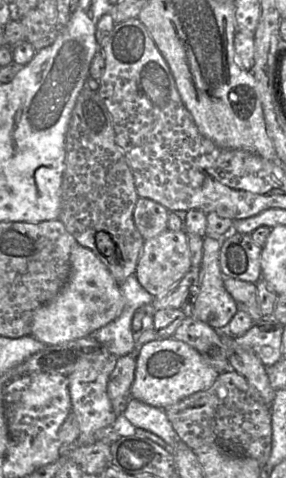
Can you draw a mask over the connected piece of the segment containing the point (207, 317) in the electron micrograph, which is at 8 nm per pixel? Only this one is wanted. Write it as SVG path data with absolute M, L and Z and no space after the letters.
M203 238L203 258L200 266L200 284L187 307L187 317L200 320L217 331L225 331L238 311L232 296L224 287L224 276L219 264L222 240Z

